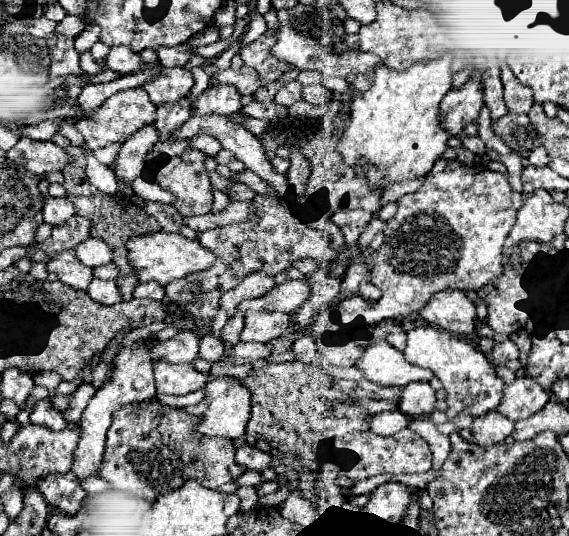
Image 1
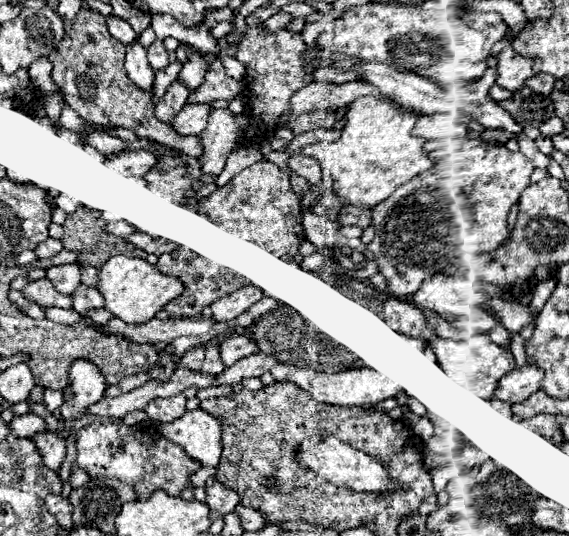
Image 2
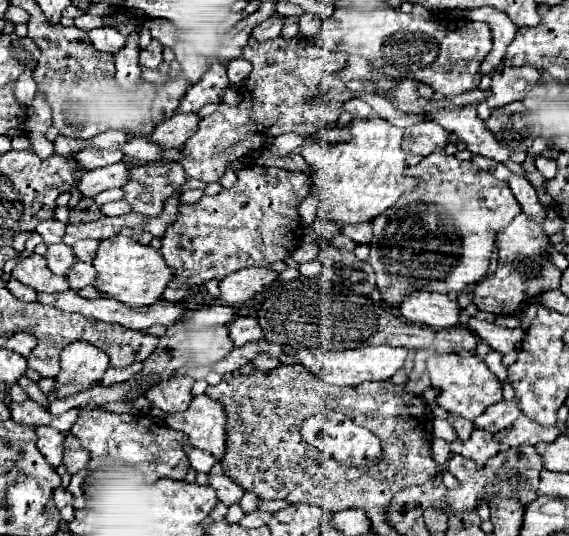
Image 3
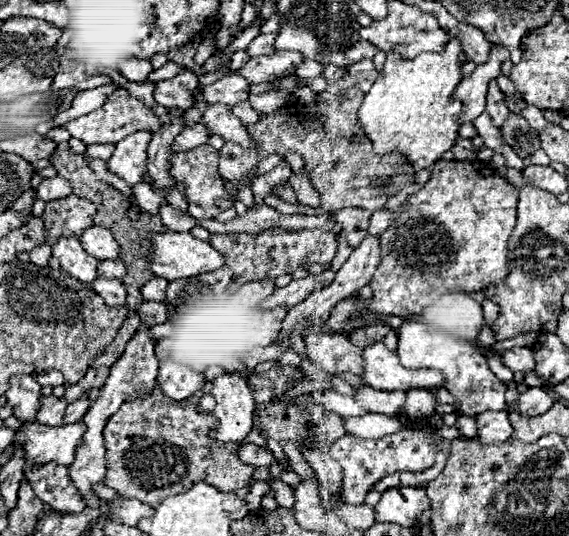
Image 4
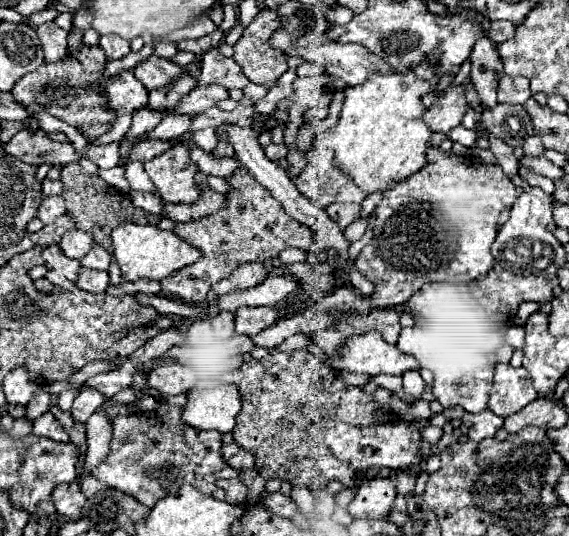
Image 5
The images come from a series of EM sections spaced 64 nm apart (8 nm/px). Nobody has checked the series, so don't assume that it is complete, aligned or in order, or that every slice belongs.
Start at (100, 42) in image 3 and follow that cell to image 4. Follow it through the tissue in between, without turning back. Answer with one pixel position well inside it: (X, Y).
(137, 70)

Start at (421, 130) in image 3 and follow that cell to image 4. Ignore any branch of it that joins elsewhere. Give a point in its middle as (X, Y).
(472, 91)

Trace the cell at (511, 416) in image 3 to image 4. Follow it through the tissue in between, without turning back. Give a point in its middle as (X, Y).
(535, 402)

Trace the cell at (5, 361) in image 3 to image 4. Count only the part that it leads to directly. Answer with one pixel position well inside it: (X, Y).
(25, 394)

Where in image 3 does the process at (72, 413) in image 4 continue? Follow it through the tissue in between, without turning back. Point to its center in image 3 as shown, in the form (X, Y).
(82, 366)

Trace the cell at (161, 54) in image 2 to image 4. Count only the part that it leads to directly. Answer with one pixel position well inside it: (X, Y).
(178, 94)

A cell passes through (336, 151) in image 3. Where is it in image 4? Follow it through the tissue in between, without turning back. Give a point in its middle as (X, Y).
(415, 108)

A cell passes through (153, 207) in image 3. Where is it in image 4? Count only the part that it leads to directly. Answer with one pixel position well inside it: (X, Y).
(207, 194)

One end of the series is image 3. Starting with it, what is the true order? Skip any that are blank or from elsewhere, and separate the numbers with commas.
3, 2, 5, 1, 4

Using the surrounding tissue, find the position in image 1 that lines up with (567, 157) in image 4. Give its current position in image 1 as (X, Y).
(567, 158)

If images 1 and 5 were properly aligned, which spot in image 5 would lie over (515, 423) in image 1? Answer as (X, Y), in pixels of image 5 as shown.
(509, 415)

